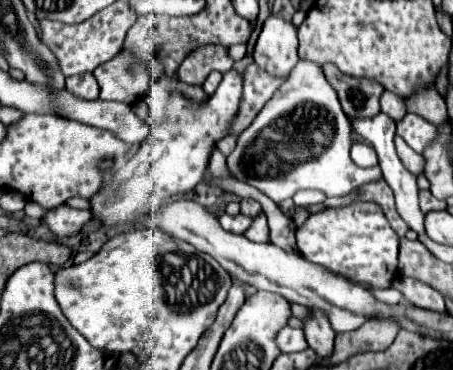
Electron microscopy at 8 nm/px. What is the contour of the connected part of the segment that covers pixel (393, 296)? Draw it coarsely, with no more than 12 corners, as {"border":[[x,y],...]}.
{"border":[[373,290],[373,298],[385,304],[403,302],[401,292]]}

